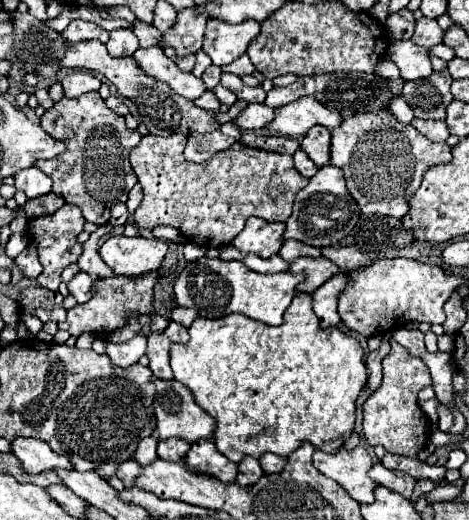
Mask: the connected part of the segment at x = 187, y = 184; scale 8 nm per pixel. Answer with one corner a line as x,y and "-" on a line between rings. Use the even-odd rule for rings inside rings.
180,133
172,137
146,135
130,151
132,169
144,189
144,199
134,213
140,229
172,225
190,243
206,249
224,247
244,229
248,217
286,221
296,193
308,183
294,169
292,157
284,153
268,153
234,143
206,163
192,163
182,155
184,145
186,137

